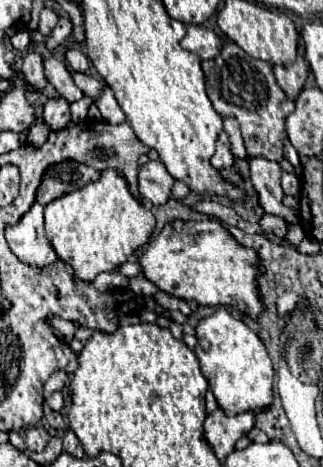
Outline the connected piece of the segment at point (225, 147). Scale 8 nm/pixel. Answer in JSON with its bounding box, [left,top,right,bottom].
[211,132,235,170]

